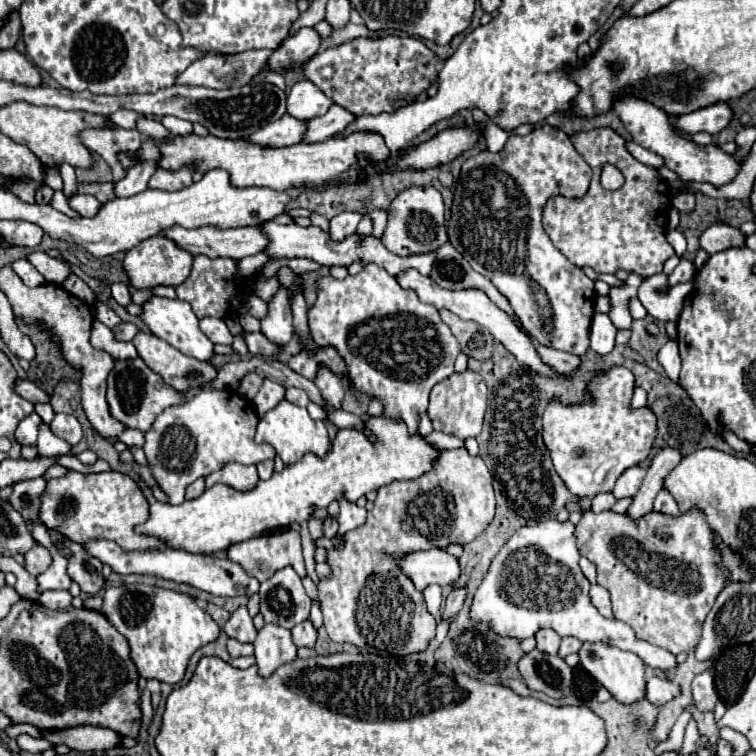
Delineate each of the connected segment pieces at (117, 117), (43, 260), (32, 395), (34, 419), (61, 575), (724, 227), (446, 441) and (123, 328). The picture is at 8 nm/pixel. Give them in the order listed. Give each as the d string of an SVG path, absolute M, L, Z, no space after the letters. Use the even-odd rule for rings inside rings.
M119 109L115 113L109 115L109 119L115 123L115 125L121 125L123 129L135 129L135 121L137 117L141 117L141 113L133 113L129 109Z
M31 253L29 255L29 263L49 281L49 283L57 283L61 285L65 279L71 277L71 265L65 259L55 259L47 253Z
M17 377L17 379L15 379L15 391L17 391L21 397L25 397L27 401L31 401L31 403L49 401L49 395L47 395L45 391L41 391L41 389L39 389L33 381L29 381L29 379Z
M33 411L31 415L23 417L15 429L15 439L19 445L35 445L37 443L37 433L39 433L39 425L41 425L41 417Z
M53 553L53 563L49 565L49 569L35 577L37 593L43 593L47 589L69 589L71 579L65 573L65 569L67 569L67 559L59 553Z
M713 223L707 231L703 231L699 245L703 251L707 251L707 255L715 255L731 247L745 247L745 235L739 231L739 227L729 223Z
M433 431L431 435L425 437L429 443L433 443L437 449L457 449L464 446L464 440L453 435L446 435L445 433L437 433Z
M123 323L123 325L115 327L113 331L115 331L115 337L117 337L117 339L121 339L121 341L131 341L131 339L135 337L135 333L137 333L137 327L135 327L133 323Z

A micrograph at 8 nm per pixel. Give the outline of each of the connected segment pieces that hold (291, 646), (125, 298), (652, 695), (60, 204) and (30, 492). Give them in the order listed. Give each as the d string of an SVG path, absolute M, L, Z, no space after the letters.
M267 623L257 633L257 639L253 643L255 647L255 659L259 673L267 677L283 663L289 663L297 657L297 647L291 639L291 631L283 629L277 623Z
M113 283L111 285L111 295L113 295L113 299L119 303L119 305L129 305L131 303L131 295L129 295L129 291L127 291L127 287L123 285L123 283Z
M651 671L647 673L645 697L647 697L653 705L661 707L661 705L669 703L677 693L679 693L679 687L677 687L677 685L673 685L673 681L671 681L671 679L659 679L659 677L657 677L657 675L653 675Z
M55 191L50 205L72 218L79 218L80 215L74 211L68 204L66 197L62 191Z
M37 477L37 479L29 479L29 481L19 481L13 489L11 505L13 505L13 509L17 509L21 513L29 531L33 531L33 523L43 525L39 519L39 509L41 509L41 495L45 493L45 487L47 487L47 479Z

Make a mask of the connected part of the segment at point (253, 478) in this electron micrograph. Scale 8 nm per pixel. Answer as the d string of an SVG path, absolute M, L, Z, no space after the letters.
M227 463L219 471L205 477L207 489L215 483L225 483L235 489L251 489L257 483L257 467L255 465L241 465L241 463Z

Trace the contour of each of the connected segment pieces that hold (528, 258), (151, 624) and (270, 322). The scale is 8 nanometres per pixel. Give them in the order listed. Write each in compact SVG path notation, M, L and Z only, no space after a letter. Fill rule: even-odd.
M543 125L529 135L511 135L505 149L499 153L481 151L467 159L461 167L461 177L455 187L455 201L449 219L449 243L473 265L475 271L489 277L493 285L507 297L523 329L531 333L541 345L567 351L573 355L585 355L589 349L589 325L593 317L593 281L581 267L571 265L567 257L545 237L541 225L541 211L551 195L581 197L591 181L591 169L585 159L573 149L569 135L557 127Z
M141 583L107 587L101 613L127 639L131 659L137 665L139 675L143 679L157 679L163 683L179 683L189 657L219 635L217 623L193 601L193 597Z
M279 287L277 293L271 297L269 311L261 319L261 333L277 345L289 343L293 337L293 313L291 313L291 291L287 287Z

